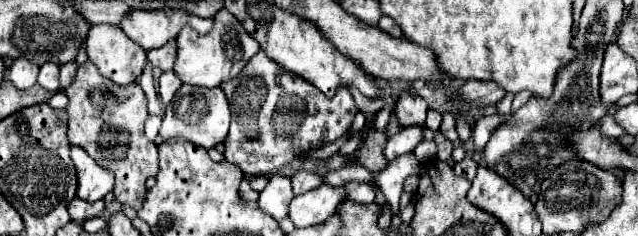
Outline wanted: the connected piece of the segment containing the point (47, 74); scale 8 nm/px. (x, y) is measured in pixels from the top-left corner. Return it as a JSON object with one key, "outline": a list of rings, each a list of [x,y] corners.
{"outline":[[[45,63],[39,73],[39,85],[47,91],[59,91],[59,67],[55,63]]]}

